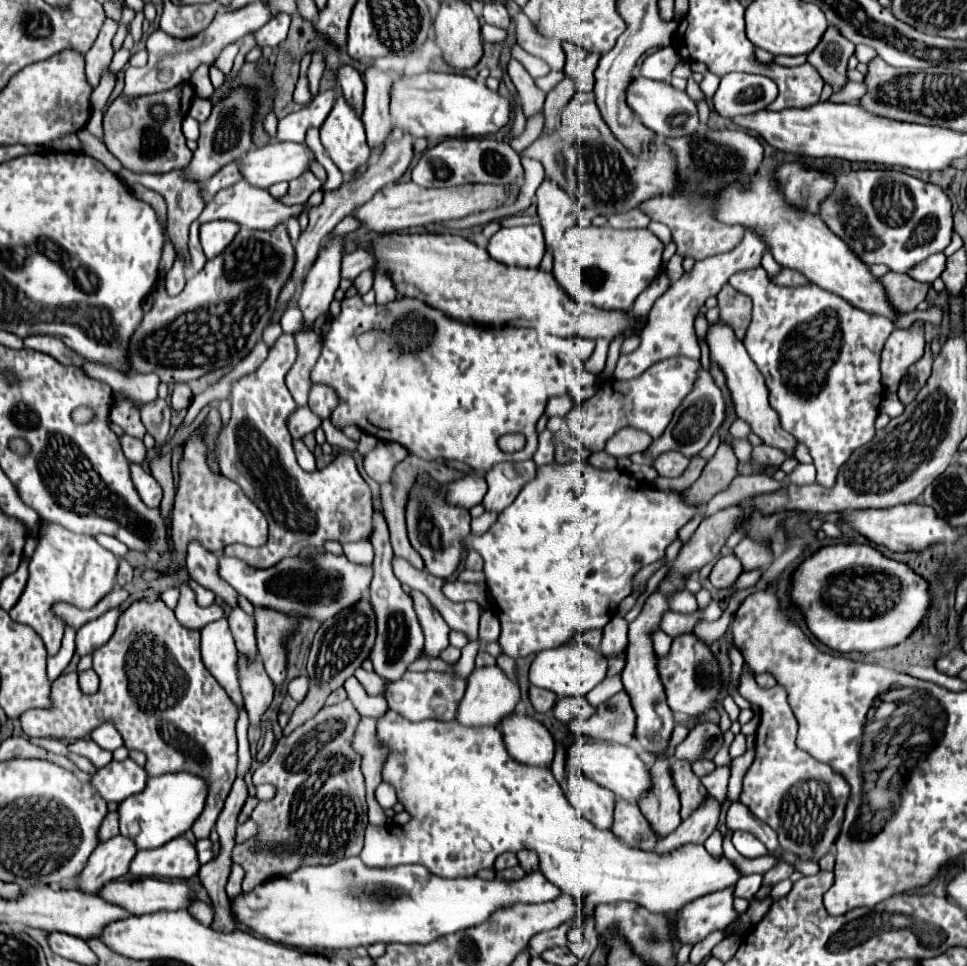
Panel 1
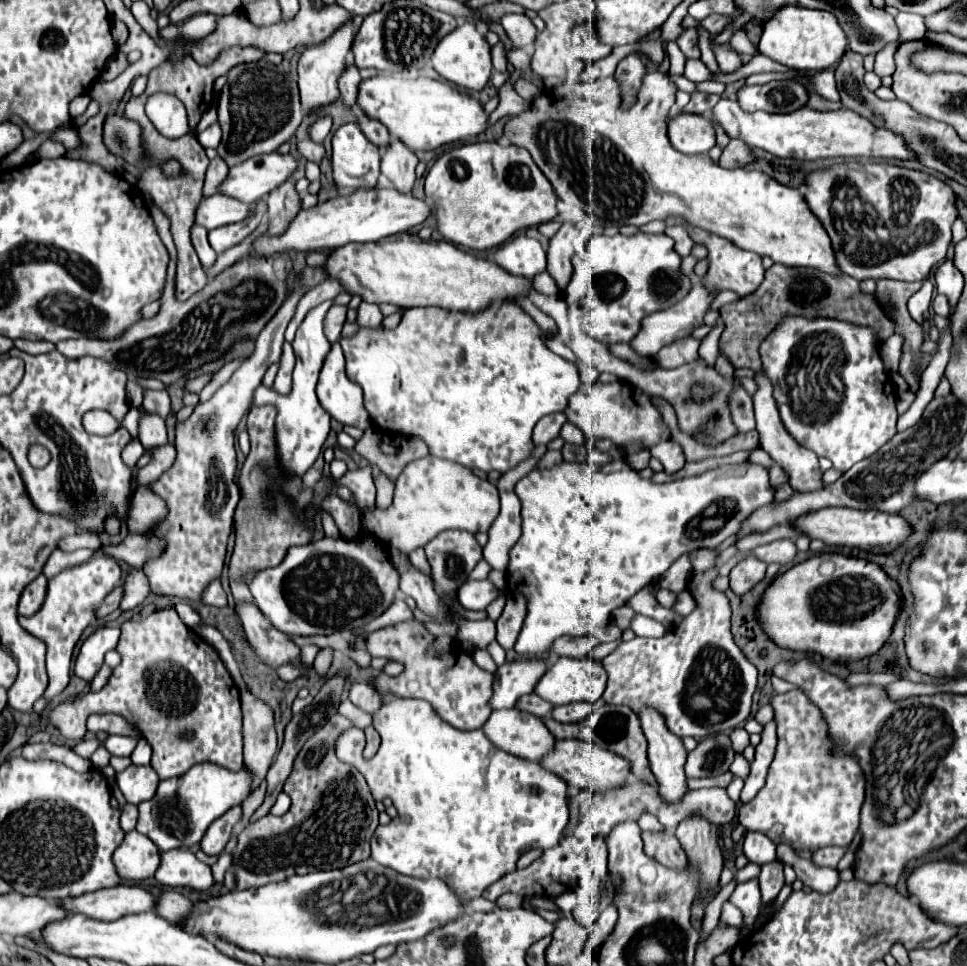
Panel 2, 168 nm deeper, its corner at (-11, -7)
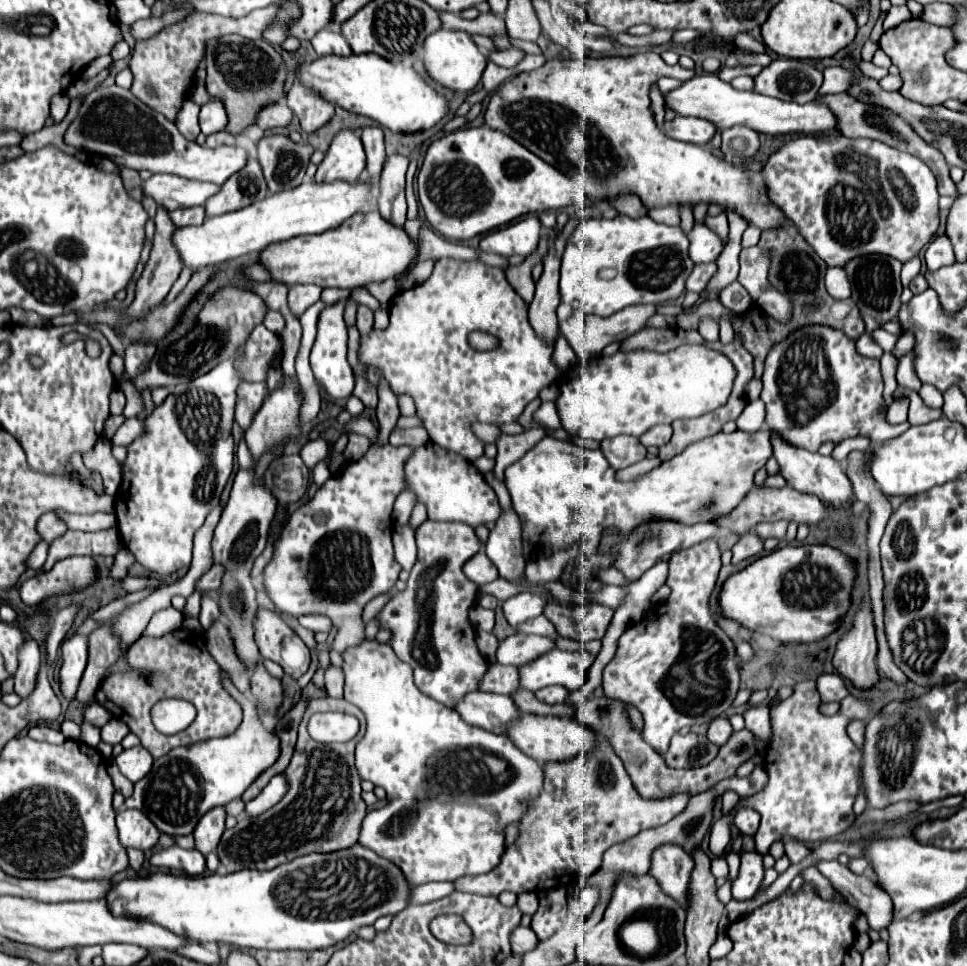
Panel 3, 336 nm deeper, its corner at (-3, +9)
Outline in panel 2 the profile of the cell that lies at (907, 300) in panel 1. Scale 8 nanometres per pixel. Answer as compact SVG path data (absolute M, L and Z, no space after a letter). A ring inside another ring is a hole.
M773 264L765 272L765 280L755 292L725 304L721 312L725 318L725 330L721 334L719 348L729 356L735 368L749 368L755 372L761 368L761 360L757 352L759 344L785 314L799 314L811 318L831 316L831 318L849 320L853 324L871 326L877 330L881 342L885 342L895 332L895 322L887 316L887 312L883 312L883 308L879 308L875 294L861 292L859 280L845 274L829 276L823 272L815 272L811 268L787 268L781 264Z

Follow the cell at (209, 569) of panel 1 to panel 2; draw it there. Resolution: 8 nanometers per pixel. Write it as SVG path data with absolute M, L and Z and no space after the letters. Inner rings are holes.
M241 602L237 604L237 616L243 622L243 628L247 632L247 638L251 646L261 654L261 658L275 666L275 664L285 664L299 654L299 646L291 642L289 634L279 632L261 612L255 604Z

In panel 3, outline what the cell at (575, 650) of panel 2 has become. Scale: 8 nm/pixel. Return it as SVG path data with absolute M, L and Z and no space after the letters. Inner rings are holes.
M537 616L535 620L527 620L523 624L519 624L519 628L515 628L517 632L523 632L523 634L541 634L541 636L557 636L557 630L555 626L545 618L545 616Z

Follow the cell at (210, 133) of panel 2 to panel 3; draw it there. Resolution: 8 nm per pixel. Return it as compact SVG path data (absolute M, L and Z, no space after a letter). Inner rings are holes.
M207 102L207 104L201 108L199 124L201 124L201 132L203 132L205 136L223 130L223 128L227 126L227 112L225 112L223 104L221 104L221 102Z

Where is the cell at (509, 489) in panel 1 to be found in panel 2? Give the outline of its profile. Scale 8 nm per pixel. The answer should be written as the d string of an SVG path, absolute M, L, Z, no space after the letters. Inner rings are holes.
M501 490L499 496L501 496L501 512L495 518L493 526L489 528L489 542L483 548L483 560L487 560L487 564L495 570L505 570L509 550L521 536L521 516L519 516L521 500L513 490L511 492Z

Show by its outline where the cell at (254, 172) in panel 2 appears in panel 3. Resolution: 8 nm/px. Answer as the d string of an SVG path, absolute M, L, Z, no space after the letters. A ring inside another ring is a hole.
M117 84L99 86L95 92L83 98L75 120L65 132L65 142L77 150L101 154L137 172L167 172L189 180L203 180L213 184L223 184L229 176L239 172L247 162L247 150L241 146L219 146L207 148L197 142L187 140L177 126L163 114L147 108L139 98Z

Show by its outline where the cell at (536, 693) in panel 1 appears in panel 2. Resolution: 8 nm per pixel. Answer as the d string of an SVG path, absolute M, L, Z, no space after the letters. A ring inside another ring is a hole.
M533 692L533 694L523 696L523 698L519 700L517 708L519 708L519 710L525 710L525 712L529 712L529 714L533 714L533 716L543 718L543 716L549 716L549 714L551 714L553 704L547 702L547 700L543 700L541 696L537 696L537 694Z

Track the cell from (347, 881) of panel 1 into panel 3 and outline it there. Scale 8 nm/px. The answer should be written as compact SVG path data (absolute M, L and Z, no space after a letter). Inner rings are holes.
M355 844L351 848L339 850L339 852L331 852L331 854L307 854L307 856L299 856L287 864L281 864L273 870L261 872L261 870L239 870L233 874L209 874L209 876L175 876L175 874L165 874L165 872L151 872L149 876L135 876L135 878L125 878L117 884L111 884L111 892L107 892L105 900L111 908L111 912L115 912L115 916L131 916L137 920L151 920L151 924L159 924L163 928L167 928L169 932L175 932L177 936L185 936L191 938L193 942L205 944L205 942L221 942L221 944L229 944L235 948L265 948L265 950L321 950L321 948L329 948L337 942L343 942L353 930L361 928L361 926L369 926L373 924L379 916L385 914L397 914L407 906L411 894L411 886L405 880L403 872L399 868L395 868L389 860L379 858L373 850Z

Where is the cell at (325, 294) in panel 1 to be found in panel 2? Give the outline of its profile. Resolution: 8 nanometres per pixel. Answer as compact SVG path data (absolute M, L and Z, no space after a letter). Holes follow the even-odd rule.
M325 300L323 304L311 308L311 312L307 312L305 320L301 322L297 336L293 340L293 350L297 356L297 364L293 370L293 390L289 392L289 396L281 396L277 392L273 392L271 388L259 386L253 394L253 402L251 406L263 406L263 404L275 404L279 408L279 416L277 416L277 448L279 448L279 456L281 456L281 464L287 468L287 472L295 472L295 474L305 474L307 468L313 466L313 462L317 460L323 442L327 440L327 434L331 430L331 416L321 408L316 395L316 385L323 366L325 356L329 354L329 340L323 334L323 320L329 312L329 308L333 306L333 300Z

